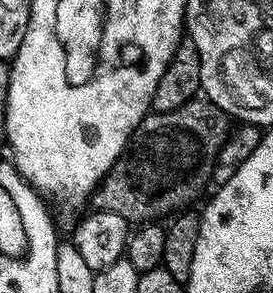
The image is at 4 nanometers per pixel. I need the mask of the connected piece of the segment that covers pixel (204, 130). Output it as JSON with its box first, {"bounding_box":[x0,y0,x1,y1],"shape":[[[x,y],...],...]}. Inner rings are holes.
{"bounding_box":[91,100,231,224],"shape":[[[194,100],[174,110],[162,114],[150,112],[129,137],[125,151],[115,160],[115,164],[105,174],[103,181],[91,195],[94,211],[106,210],[123,216],[131,224],[145,224],[157,220],[160,214],[172,215],[180,211],[188,202],[193,202],[201,194],[205,185],[210,185],[211,171],[217,154],[231,133],[230,119],[208,100]]]}

